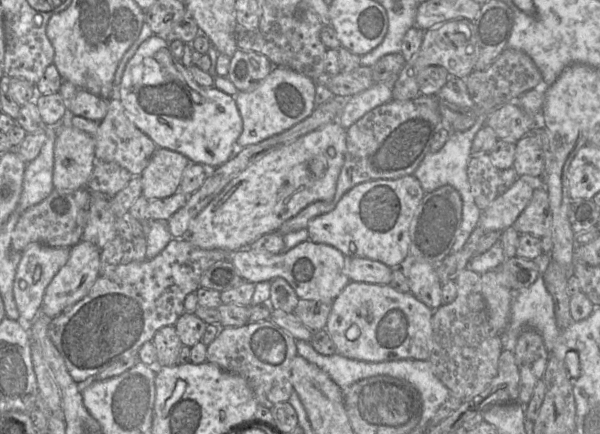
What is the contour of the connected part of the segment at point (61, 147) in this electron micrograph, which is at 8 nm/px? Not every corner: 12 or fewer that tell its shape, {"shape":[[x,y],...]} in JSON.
{"shape":[[55,127],[54,187],[86,187],[95,164],[93,136]]}

